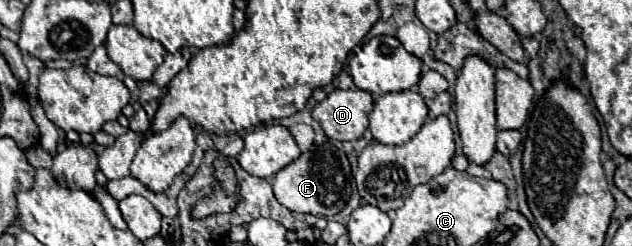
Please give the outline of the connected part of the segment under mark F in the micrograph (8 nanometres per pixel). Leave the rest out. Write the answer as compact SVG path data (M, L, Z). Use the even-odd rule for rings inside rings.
M334 143L314 145L310 151L302 153L296 161L280 169L274 177L276 199L296 213L310 213L316 217L334 217L344 209L352 195L352 171L346 153Z

